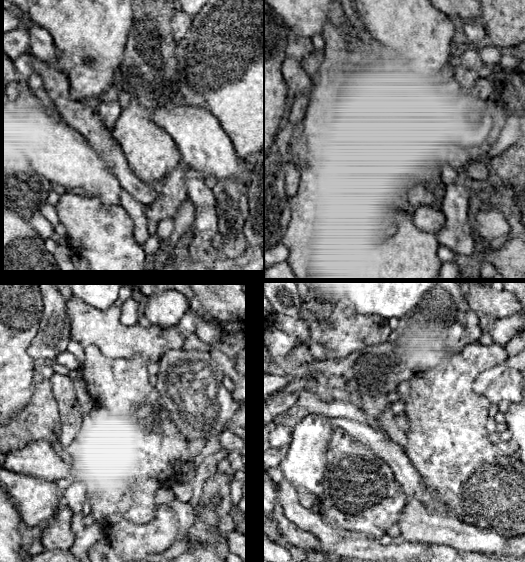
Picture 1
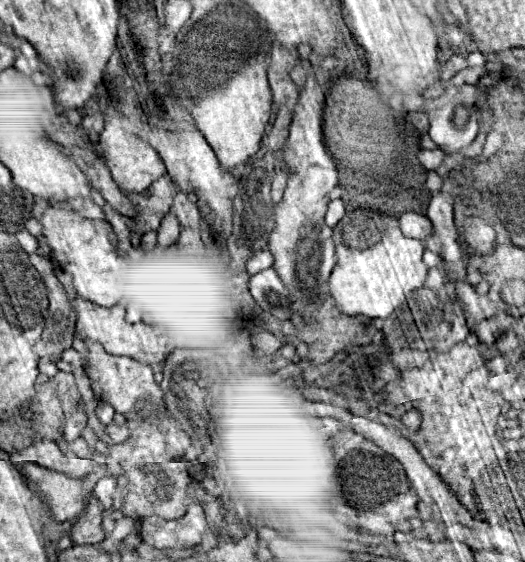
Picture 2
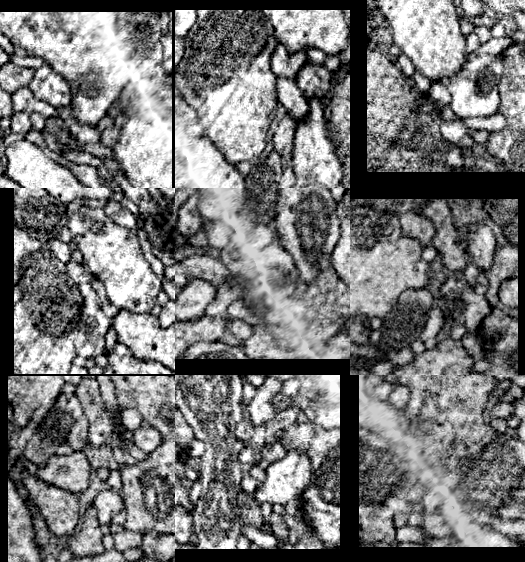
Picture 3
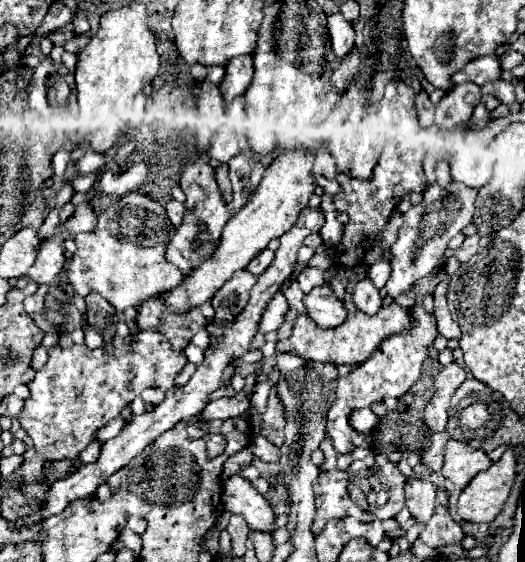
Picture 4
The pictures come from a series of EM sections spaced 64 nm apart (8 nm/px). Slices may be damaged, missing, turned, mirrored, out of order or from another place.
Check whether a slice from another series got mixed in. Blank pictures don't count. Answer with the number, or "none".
none

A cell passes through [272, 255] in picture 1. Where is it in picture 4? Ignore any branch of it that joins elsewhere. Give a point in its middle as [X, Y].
[257, 266]

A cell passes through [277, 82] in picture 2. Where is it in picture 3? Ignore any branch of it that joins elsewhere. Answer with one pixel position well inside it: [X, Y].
[296, 104]

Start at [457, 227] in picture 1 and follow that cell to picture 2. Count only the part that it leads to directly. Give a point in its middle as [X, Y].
[444, 242]

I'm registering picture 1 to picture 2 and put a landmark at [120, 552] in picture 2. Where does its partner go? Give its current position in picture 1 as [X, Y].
[89, 558]

